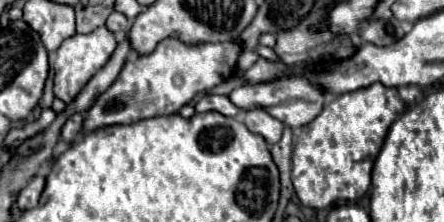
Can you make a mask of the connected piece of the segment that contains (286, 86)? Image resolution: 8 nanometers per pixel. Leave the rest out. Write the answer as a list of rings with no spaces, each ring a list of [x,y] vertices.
[[[285,77],[285,79],[277,79],[271,83],[259,83],[259,85],[241,85],[237,89],[233,89],[229,93],[229,99],[243,111],[261,107],[265,109],[269,115],[273,115],[275,119],[283,121],[285,125],[289,125],[291,129],[295,127],[303,127],[305,123],[311,123],[323,107],[323,99],[325,95],[305,77]]]

